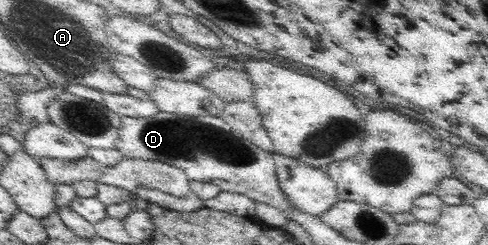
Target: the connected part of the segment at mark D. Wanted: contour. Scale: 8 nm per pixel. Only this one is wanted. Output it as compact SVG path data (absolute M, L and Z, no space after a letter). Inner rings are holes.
M158 111L149 118L120 117L120 122L114 148L125 159L173 165L183 170L189 181L209 182L221 191L245 194L254 202L276 207L288 218L297 211L277 184L273 155L235 134L219 116L187 117Z

